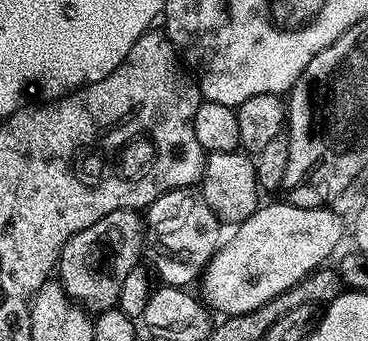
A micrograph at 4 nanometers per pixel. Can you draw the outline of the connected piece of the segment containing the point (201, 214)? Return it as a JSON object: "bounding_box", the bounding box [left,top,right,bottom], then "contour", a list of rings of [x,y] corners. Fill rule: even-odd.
{"bounding_box":[145,187,219,288],"contour":[[[178,187],[166,191],[145,211],[146,258],[151,258],[150,266],[153,271],[155,266],[155,271],[164,284],[186,288],[206,272],[208,261],[219,250],[219,230],[219,219],[198,190]]]}

